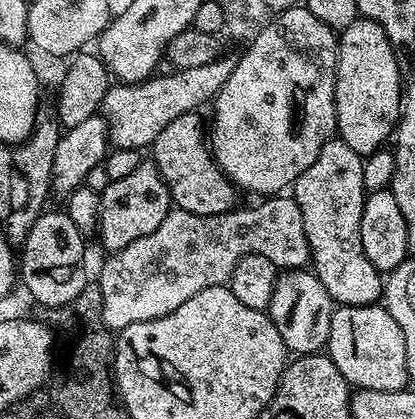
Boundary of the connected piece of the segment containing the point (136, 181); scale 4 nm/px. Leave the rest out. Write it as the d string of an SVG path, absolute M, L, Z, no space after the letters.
M143 161L128 177L112 180L107 189L100 192L101 221L99 224L99 240L106 247L106 252L114 253L127 249L131 241L139 241L139 237L147 237L147 233L155 233L159 225L163 225L163 217L167 217L173 207L173 198L169 195L167 185L159 173L159 169L151 161Z

